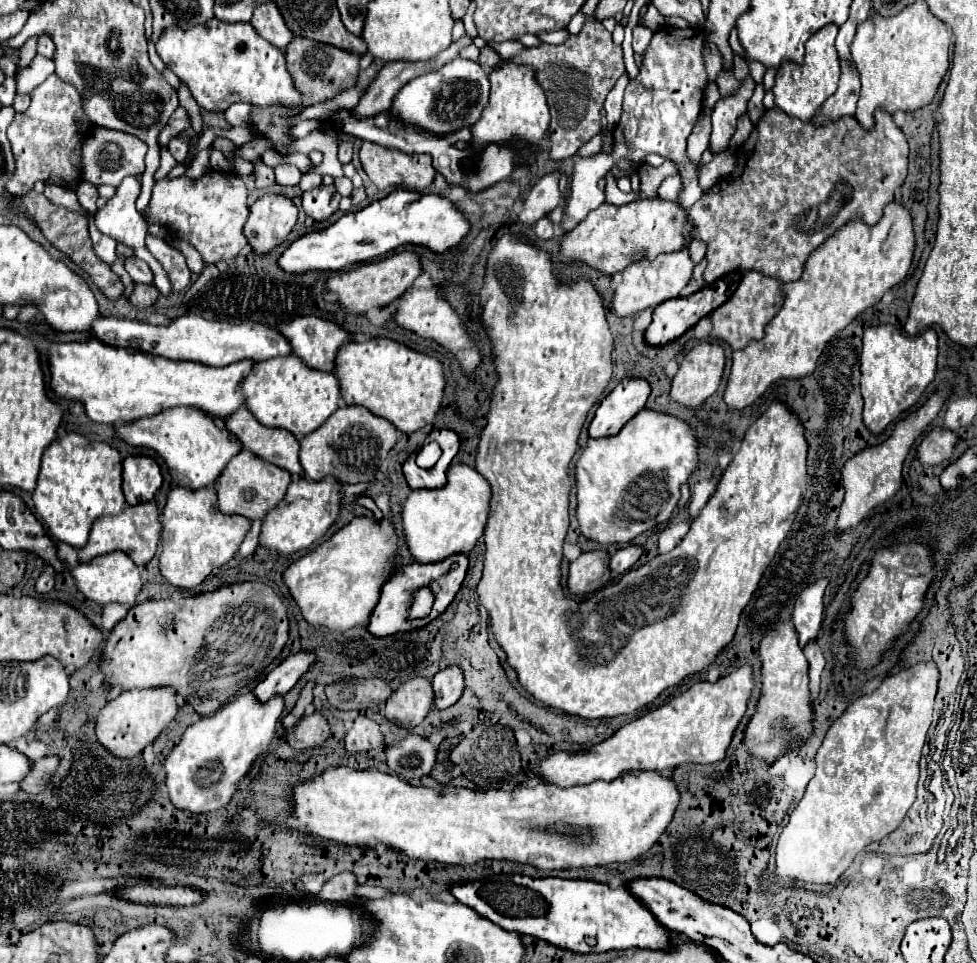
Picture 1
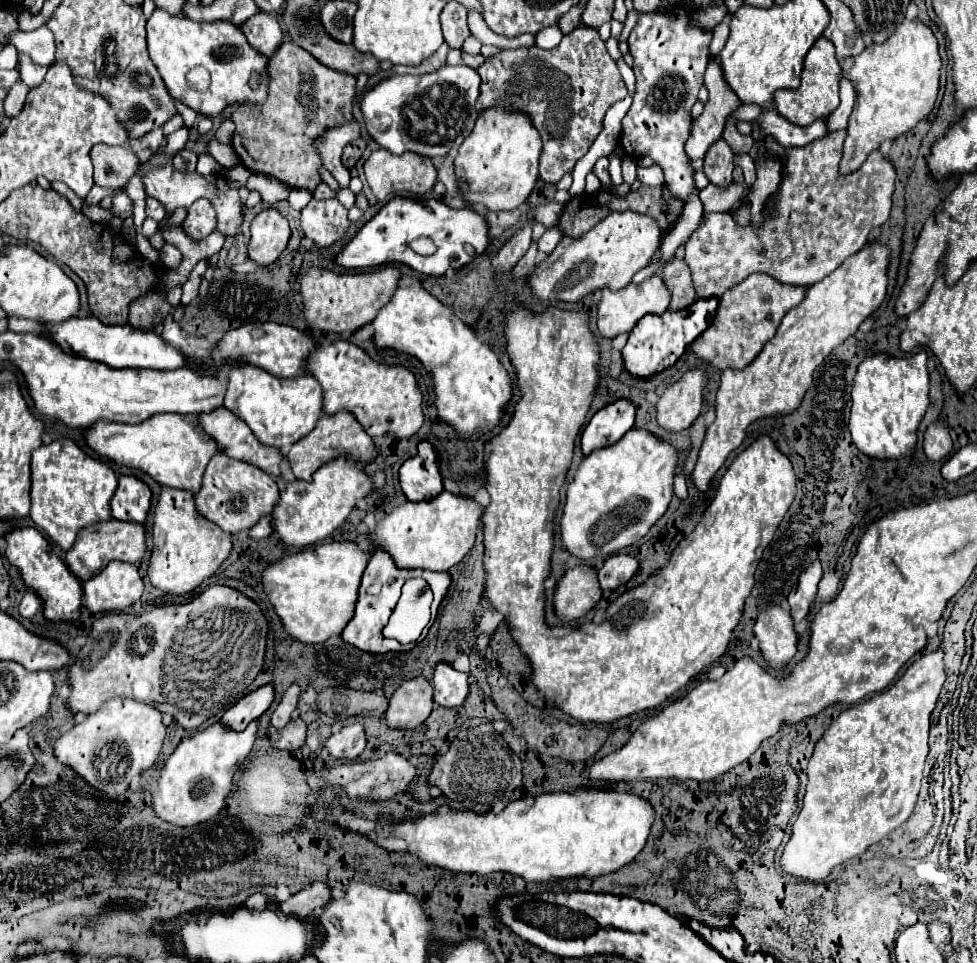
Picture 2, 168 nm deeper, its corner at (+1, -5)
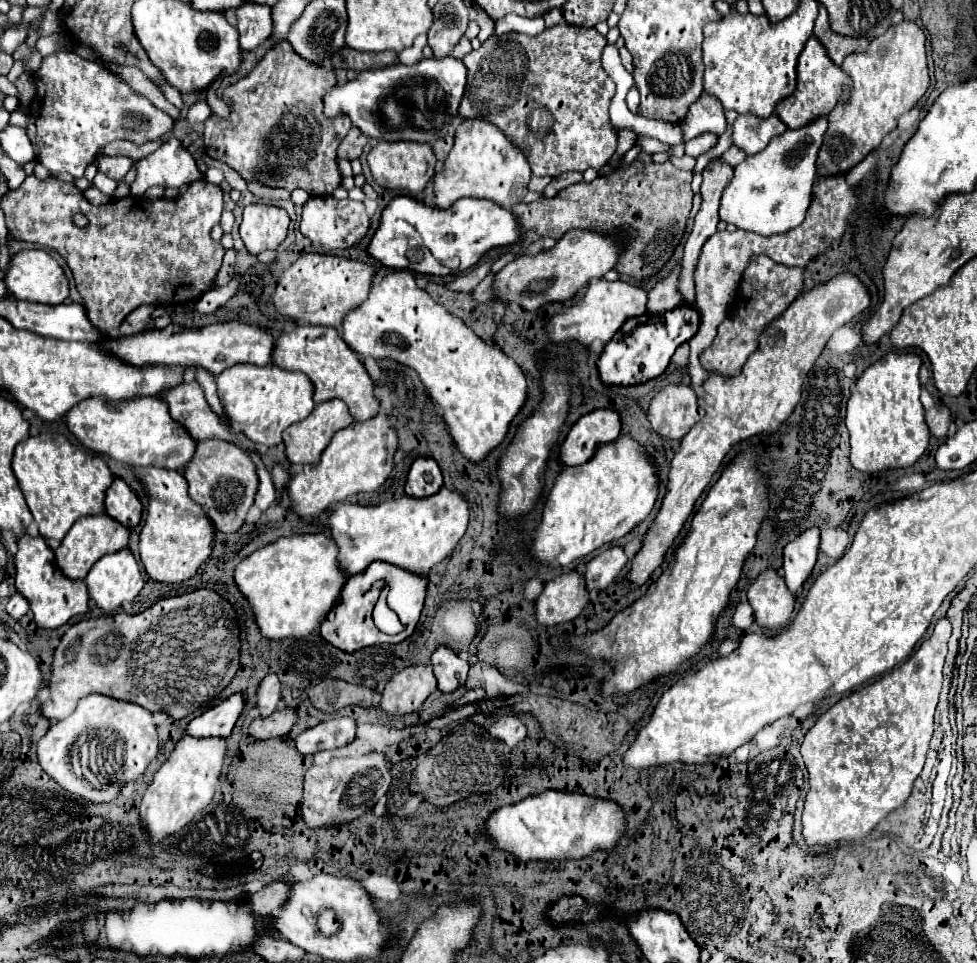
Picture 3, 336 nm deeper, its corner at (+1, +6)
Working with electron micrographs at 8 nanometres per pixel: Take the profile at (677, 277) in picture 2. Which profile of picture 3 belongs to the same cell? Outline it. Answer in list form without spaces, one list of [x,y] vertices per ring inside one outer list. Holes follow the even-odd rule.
[[[676,263],[670,275],[652,287],[652,291],[648,293],[650,295],[648,311],[670,311],[682,303],[682,295],[678,291],[680,271],[682,271],[682,263]]]

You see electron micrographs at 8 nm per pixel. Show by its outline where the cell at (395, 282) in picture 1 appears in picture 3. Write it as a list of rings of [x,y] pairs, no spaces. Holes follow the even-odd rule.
[[[304,253],[282,273],[274,293],[274,305],[280,313],[296,319],[300,325],[330,325],[338,329],[344,317],[368,299],[374,273],[376,269],[362,261]]]

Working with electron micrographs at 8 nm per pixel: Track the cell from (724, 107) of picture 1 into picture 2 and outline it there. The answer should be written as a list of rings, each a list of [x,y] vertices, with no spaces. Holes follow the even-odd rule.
[[[724,138],[710,146],[710,150],[704,156],[704,174],[710,180],[710,184],[718,188],[726,188],[732,184],[732,170],[734,170],[732,160],[734,154],[724,142]]]

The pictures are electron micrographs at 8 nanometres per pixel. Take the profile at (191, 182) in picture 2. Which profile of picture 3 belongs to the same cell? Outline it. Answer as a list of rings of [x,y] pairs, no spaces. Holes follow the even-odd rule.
[[[172,137],[162,143],[154,153],[136,163],[138,175],[130,185],[134,197],[142,197],[148,187],[182,187],[204,179],[204,173],[198,171],[192,155],[182,147],[180,139]]]

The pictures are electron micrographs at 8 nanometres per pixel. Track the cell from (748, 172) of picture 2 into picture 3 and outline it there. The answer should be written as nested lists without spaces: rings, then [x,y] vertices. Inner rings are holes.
[[[818,117],[812,123],[808,123],[806,127],[790,129],[790,131],[774,137],[772,143],[764,151],[748,157],[744,163],[736,165],[734,179],[722,195],[720,219],[726,223],[734,223],[738,229],[754,231],[754,233],[760,233],[766,237],[798,227],[806,219],[806,211],[812,201],[812,185],[816,179],[816,157],[822,147],[826,129],[828,129],[828,117]]]

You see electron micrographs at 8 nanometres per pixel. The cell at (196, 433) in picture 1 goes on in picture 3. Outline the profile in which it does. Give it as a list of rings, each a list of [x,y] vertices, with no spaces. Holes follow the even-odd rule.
[[[86,399],[86,403],[78,403],[78,407],[66,415],[66,423],[84,447],[130,467],[156,465],[184,471],[196,451],[196,439],[190,437],[184,425],[172,419],[164,399],[138,399],[138,403],[122,403],[122,407],[106,403],[106,399]]]

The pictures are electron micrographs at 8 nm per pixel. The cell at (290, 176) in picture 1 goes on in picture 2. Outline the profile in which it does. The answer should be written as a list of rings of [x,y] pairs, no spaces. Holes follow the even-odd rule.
[[[252,174],[248,178],[246,188],[260,192],[262,202],[266,202],[266,204],[276,204],[280,200],[286,200],[290,194],[290,188],[286,184],[278,182],[276,178],[268,178],[264,174]]]

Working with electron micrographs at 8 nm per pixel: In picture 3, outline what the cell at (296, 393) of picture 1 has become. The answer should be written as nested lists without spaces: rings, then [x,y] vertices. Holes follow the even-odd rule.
[[[248,363],[228,367],[226,371],[222,371],[216,377],[216,383],[218,383],[220,401],[224,405],[224,413],[228,415],[230,425],[236,431],[242,431],[254,443],[260,443],[260,445],[266,445],[266,447],[274,447],[274,445],[282,443],[282,431],[286,427],[298,423],[298,421],[306,419],[314,409],[314,399],[312,399],[314,397],[314,385],[312,385],[312,381],[304,373],[286,371],[286,369],[282,369],[282,367],[274,365],[274,363],[264,365],[264,367],[248,365]]]

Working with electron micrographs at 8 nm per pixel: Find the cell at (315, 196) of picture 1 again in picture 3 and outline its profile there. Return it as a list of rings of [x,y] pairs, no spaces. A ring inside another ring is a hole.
[[[322,195],[322,197],[310,197],[302,209],[302,221],[300,221],[302,235],[308,237],[312,243],[322,243],[330,249],[348,249],[356,245],[366,235],[368,227],[370,217],[366,215],[364,205],[360,201],[334,199],[332,195]]]

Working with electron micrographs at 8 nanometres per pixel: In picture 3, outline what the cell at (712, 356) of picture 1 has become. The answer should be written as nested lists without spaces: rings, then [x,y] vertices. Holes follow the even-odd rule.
[[[670,383],[660,389],[648,409],[652,429],[668,439],[682,439],[700,419],[698,397],[690,385]]]

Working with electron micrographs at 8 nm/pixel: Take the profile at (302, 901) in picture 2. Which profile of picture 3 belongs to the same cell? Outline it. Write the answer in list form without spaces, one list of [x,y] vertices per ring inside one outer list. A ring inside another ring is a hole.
[[[272,881],[262,891],[254,893],[248,903],[254,913],[262,917],[272,917],[282,911],[282,907],[288,903],[290,897],[290,885],[286,881]]]

